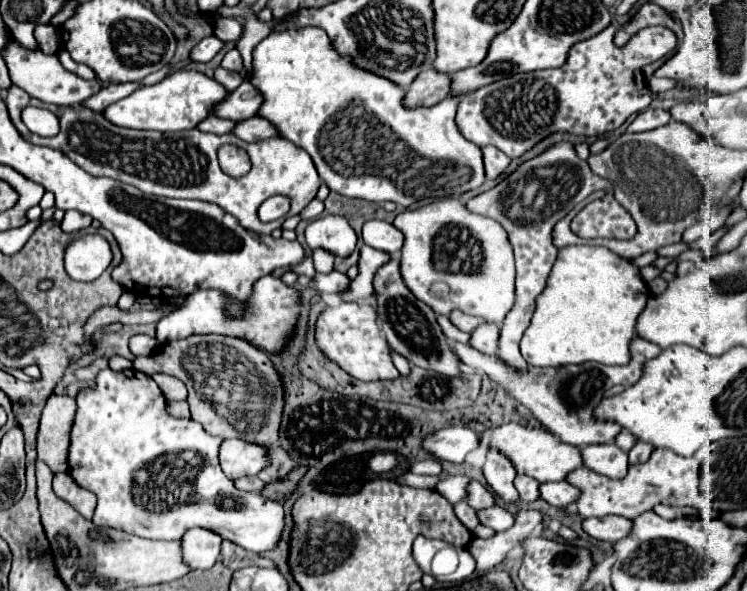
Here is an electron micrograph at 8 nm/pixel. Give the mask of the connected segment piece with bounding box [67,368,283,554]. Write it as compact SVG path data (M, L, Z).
M109 368L101 370L97 374L95 386L81 388L75 402L77 402L77 412L75 412L75 420L73 420L73 428L71 428L67 472L81 488L85 488L85 490L89 490L97 496L95 526L109 526L109 528L123 530L123 532L129 532L129 534L135 534L135 536L141 536L141 538L151 538L151 540L179 540L181 534L185 534L185 530L199 526L199 528L205 528L205 530L211 530L211 532L219 534L223 540L229 540L229 542L233 542L233 544L237 544L245 550L257 552L257 554L275 548L275 544L279 540L279 534L283 530L283 506L273 502L273 500L263 498L261 494L237 490L233 486L233 482L229 478L225 478L225 474L221 472L219 462L217 462L217 446L221 444L221 438L209 436L205 432L205 428L195 420L177 420L177 418L165 414L165 398L163 398L159 386L153 382L151 376L147 376L143 372L137 372L133 368L131 368L131 376L129 376L129 370L125 370L125 372L113 372Z

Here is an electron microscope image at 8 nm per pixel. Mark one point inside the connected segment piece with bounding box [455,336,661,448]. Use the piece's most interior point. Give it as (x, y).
(562, 399)

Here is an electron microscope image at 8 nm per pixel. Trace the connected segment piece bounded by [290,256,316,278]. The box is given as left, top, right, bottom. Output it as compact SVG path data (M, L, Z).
M308 256L300 264L296 266L292 266L290 268L290 271L295 272L299 275L304 275L304 276L312 278L316 274L316 271L313 266L312 256Z

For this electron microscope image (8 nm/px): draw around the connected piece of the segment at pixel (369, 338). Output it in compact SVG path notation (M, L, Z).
M341 302L339 306L335 306L335 312L328 306L319 315L315 328L315 342L325 354L325 358L335 362L343 372L347 372L355 380L375 382L399 378L399 372L391 360L389 344L385 342L385 336L381 334L377 322L377 310L371 304Z

